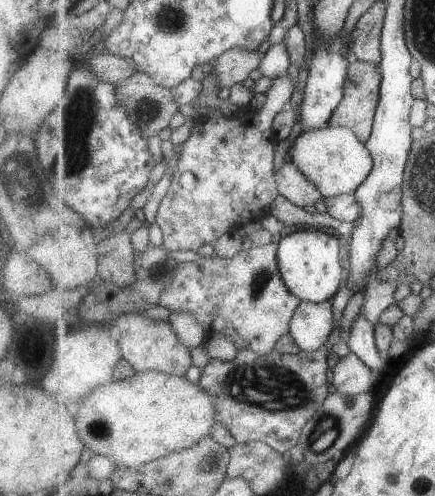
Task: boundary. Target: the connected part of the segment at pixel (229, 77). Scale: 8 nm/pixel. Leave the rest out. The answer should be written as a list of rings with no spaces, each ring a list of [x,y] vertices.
[[[234,47],[226,51],[214,62],[220,86],[231,88],[242,83],[252,71],[259,69],[262,58],[258,49],[244,51],[243,48]]]

